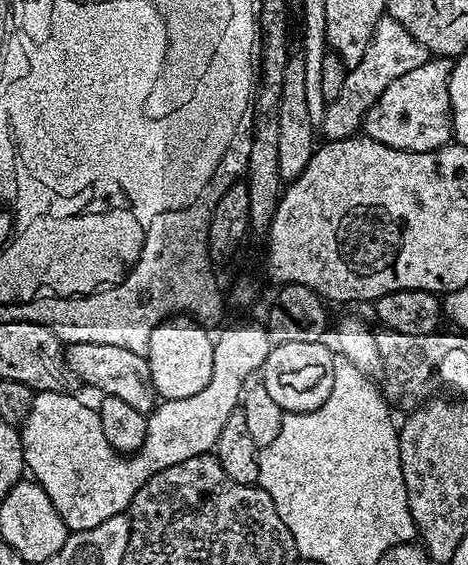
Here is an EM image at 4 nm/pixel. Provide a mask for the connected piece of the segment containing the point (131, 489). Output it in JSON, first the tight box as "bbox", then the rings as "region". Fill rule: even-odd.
{"bbox":[19,325,274,532],"region":[[[264,325],[229,326],[221,335],[217,334],[214,341],[214,374],[210,383],[201,392],[188,396],[187,399],[158,401],[148,415],[147,440],[143,440],[137,453],[128,456],[111,448],[107,436],[103,436],[103,424],[99,424],[96,409],[80,402],[76,393],[64,394],[50,390],[34,393],[31,412],[19,427],[25,465],[32,481],[38,482],[43,492],[51,496],[51,504],[55,504],[55,510],[71,532],[99,528],[103,520],[111,520],[111,516],[116,514],[125,514],[133,502],[135,492],[139,492],[139,488],[143,488],[143,484],[147,484],[147,480],[151,480],[155,472],[163,472],[163,468],[171,468],[171,464],[183,464],[183,460],[191,460],[191,456],[210,453],[216,447],[219,432],[223,432],[223,424],[227,424],[227,416],[231,416],[231,412],[239,408],[243,391],[250,381],[248,378],[253,373],[254,377],[264,367],[274,345]]]}

